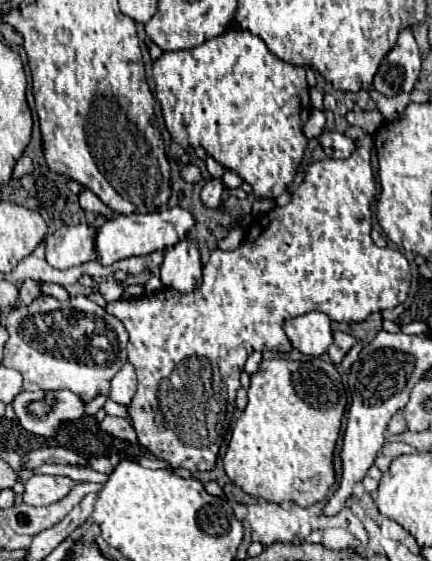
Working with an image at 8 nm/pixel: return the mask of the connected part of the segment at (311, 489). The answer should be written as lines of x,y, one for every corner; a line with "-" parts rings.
313,357
305,363
291,359
263,359
259,363
259,371
251,375
251,387
247,393
249,403
235,423
231,443
223,457
223,467
231,483
253,497
275,503
291,501
299,507
309,507
323,501
335,481
333,451
347,405
347,395
337,367
327,357

